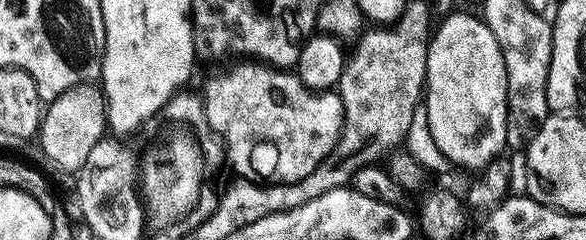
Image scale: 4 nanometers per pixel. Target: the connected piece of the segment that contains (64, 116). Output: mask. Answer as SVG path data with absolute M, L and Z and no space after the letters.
M74 84L54 101L49 102L45 106L44 116L40 121L42 149L46 152L47 159L55 161L62 169L77 171L83 168L90 161L88 159L93 155L102 132L107 132L108 129L106 94L97 84L86 84Z

